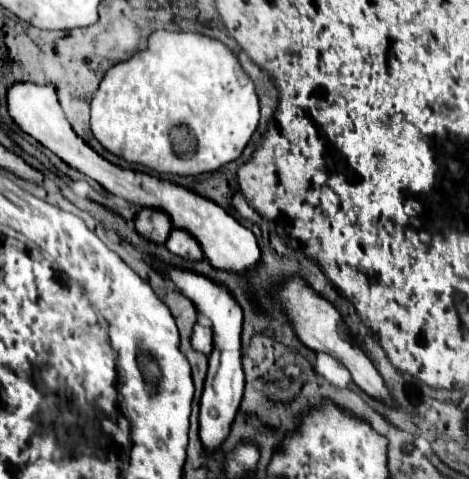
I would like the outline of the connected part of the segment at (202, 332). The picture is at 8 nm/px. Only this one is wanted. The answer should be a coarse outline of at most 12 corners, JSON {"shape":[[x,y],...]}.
{"shape":[[195,325],[191,345],[201,353],[213,351],[213,331]]}

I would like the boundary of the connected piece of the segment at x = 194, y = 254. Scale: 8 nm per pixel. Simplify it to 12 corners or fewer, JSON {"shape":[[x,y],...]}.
{"shape":[[181,229],[171,231],[165,247],[185,261],[201,261],[197,241]]}

